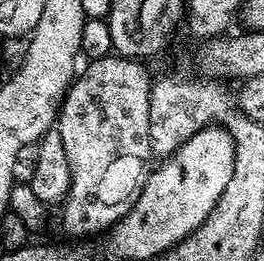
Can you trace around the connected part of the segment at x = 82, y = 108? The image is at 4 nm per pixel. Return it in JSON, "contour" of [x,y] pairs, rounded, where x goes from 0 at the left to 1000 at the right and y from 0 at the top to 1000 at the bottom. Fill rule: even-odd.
{"contour":[[[443,211],[364,218],[337,245],[314,280],[307,268],[269,310],[212,452],[212,490],[265,644],[265,728],[227,785],[235,877],[265,908],[326,908],[337,893],[398,897],[428,877],[447,843],[492,820],[515,762],[530,762],[530,732],[561,674],[553,613],[576,602],[561,517],[576,295],[553,284],[538,253],[549,245],[500,218]]]}

